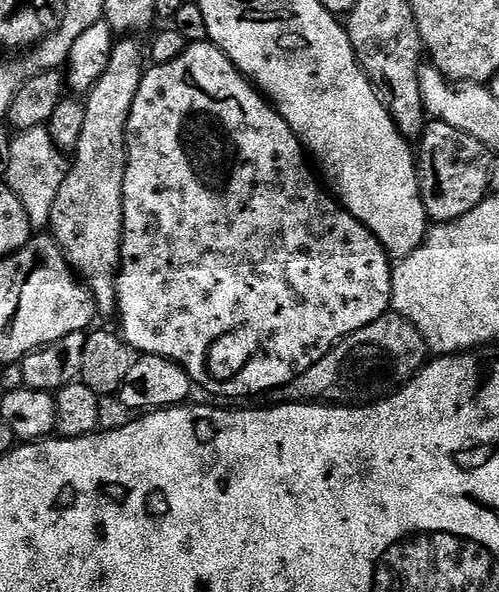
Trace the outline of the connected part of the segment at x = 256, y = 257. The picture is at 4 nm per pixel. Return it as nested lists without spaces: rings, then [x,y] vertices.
[[[210,42],[188,44],[181,58],[144,71],[127,123],[123,237],[117,278],[118,327],[130,348],[145,356],[160,356],[177,362],[189,374],[192,385],[199,387],[200,384],[215,396],[259,396],[274,388],[286,388],[289,382],[305,374],[309,366],[321,362],[340,340],[392,311],[392,257],[387,255],[379,239],[325,190],[317,176],[315,181],[306,159],[303,145],[293,134],[289,122],[281,118],[279,109],[268,103],[263,93],[235,69],[235,63],[217,45]]]

